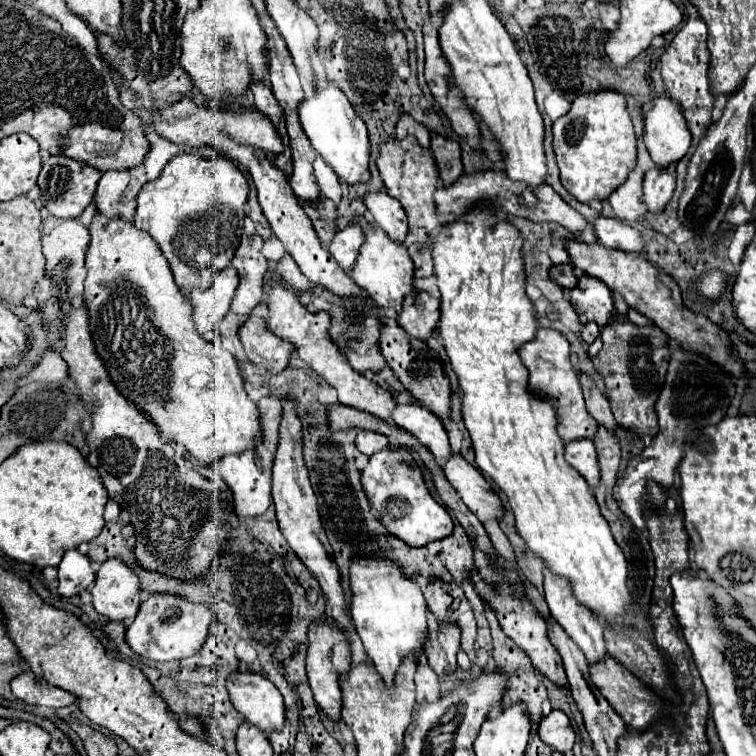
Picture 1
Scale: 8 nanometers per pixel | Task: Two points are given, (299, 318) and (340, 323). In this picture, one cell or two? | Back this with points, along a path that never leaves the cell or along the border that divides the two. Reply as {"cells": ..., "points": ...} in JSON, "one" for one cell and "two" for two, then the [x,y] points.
{"cells":"two","points":[[319,312],[325,311],[326,313],[330,314],[330,341],[333,341],[334,345],[338,346],[338,349],[345,355],[346,361],[349,362]]}

